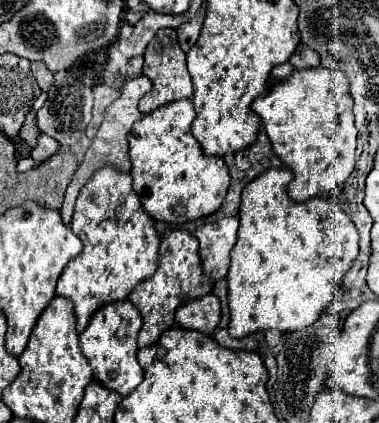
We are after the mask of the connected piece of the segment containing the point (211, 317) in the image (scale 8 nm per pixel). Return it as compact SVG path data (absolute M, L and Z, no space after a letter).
M206 295L182 305L176 311L176 323L182 329L192 329L210 335L220 323L220 301L216 295Z

